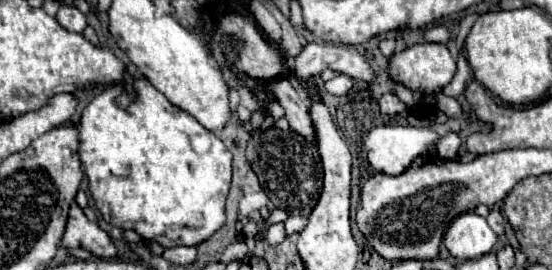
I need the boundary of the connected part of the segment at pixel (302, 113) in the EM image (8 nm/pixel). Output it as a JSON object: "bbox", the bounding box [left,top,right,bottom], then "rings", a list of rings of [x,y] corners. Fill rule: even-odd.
{"bbox":[271,80,317,144],"rings":[[[281,80],[271,84],[271,90],[275,92],[279,104],[285,108],[285,118],[289,120],[289,126],[293,132],[301,134],[303,138],[309,138],[309,142],[317,144],[317,130],[313,126],[313,118],[309,114],[311,98],[301,90],[297,90],[289,80]]]}

